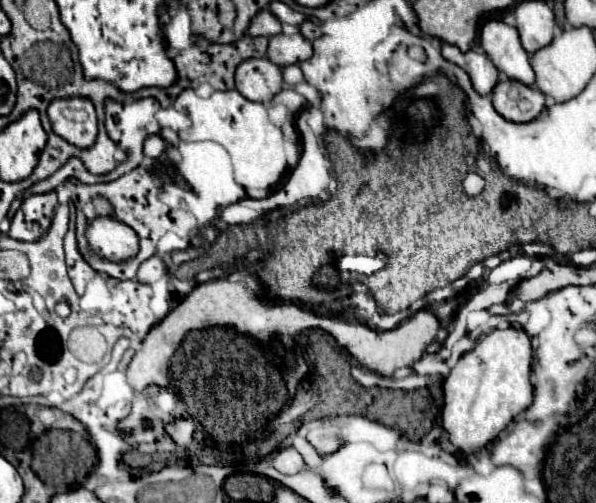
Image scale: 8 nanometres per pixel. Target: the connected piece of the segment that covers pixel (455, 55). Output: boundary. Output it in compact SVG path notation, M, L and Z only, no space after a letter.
M442 44L442 56L454 64L458 64L462 70L468 72L474 88L478 94L488 96L494 84L498 82L498 68L492 64L492 60L482 50L468 50L460 52L458 46Z

